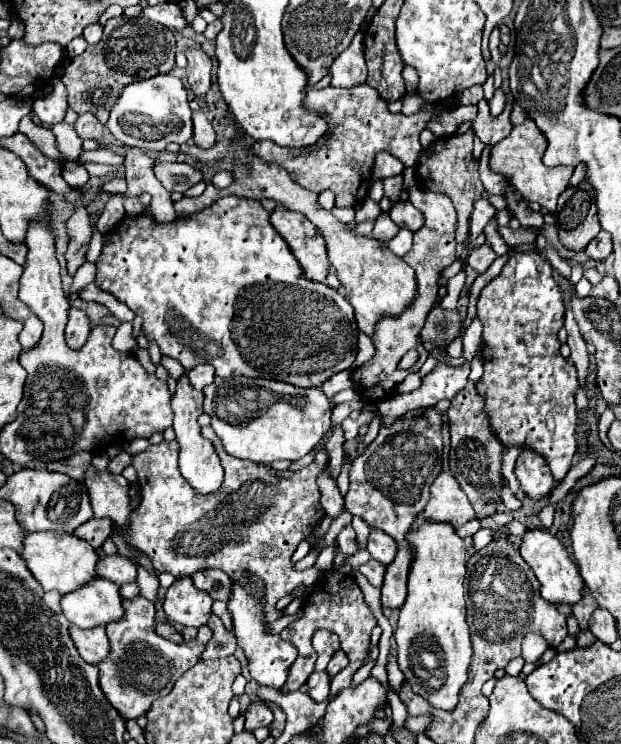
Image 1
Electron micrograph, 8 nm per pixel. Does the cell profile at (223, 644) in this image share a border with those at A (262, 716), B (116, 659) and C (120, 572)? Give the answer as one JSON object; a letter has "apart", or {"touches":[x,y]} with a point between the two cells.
{"A":"apart","B":{"touches":[207,643]},"C":"apart"}

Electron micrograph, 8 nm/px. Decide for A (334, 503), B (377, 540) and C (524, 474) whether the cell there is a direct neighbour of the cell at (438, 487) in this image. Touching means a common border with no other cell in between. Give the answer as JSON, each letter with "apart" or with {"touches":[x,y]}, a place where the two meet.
{"A":"apart","B":"apart","C":"apart"}

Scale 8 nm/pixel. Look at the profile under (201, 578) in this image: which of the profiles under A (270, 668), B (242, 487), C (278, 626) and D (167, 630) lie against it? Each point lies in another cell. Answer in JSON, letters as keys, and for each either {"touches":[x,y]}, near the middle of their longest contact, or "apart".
{"A":{"touches":[231,591]},"B":{"touches":[215,568]},"C":"apart","D":"apart"}

